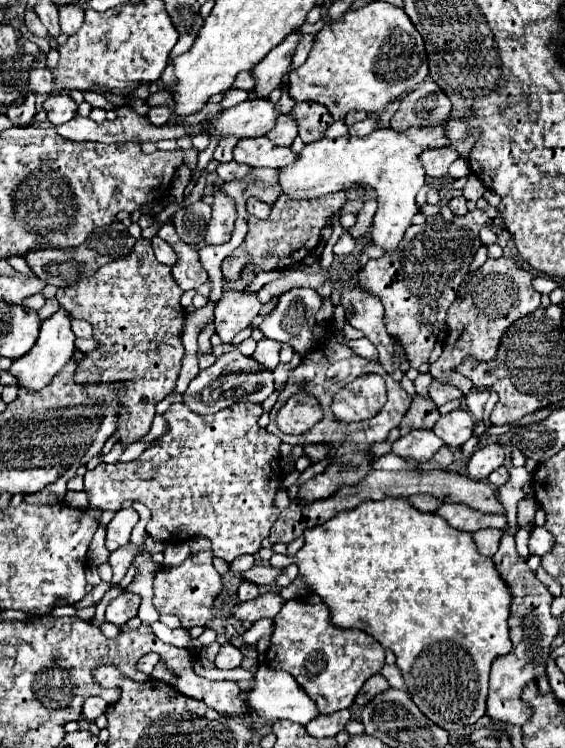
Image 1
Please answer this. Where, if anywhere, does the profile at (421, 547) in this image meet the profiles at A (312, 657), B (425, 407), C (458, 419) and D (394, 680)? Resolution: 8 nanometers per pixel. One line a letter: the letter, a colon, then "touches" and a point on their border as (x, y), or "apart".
A: touches (352, 628)
B: apart
C: apart
D: touches (402, 677)

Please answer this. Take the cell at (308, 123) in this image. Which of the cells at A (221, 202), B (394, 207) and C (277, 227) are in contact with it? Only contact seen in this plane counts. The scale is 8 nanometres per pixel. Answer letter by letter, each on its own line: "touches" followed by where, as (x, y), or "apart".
A: apart
B: touches (315, 140)
C: apart

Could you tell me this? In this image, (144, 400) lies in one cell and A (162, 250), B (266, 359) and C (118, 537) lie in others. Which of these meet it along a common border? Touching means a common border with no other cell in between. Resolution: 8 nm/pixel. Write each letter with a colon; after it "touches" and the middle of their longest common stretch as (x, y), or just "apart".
A: touches (156, 257)
B: apart
C: apart

